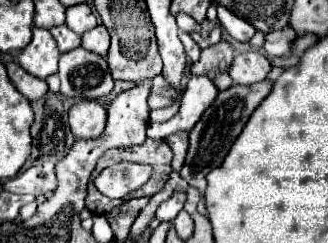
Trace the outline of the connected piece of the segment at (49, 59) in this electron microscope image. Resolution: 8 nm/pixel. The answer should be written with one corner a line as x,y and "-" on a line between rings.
33,29
31,43
19,51
17,63
31,75
39,79
47,79
51,73
57,73
57,59
59,49
55,45
55,39
47,29

